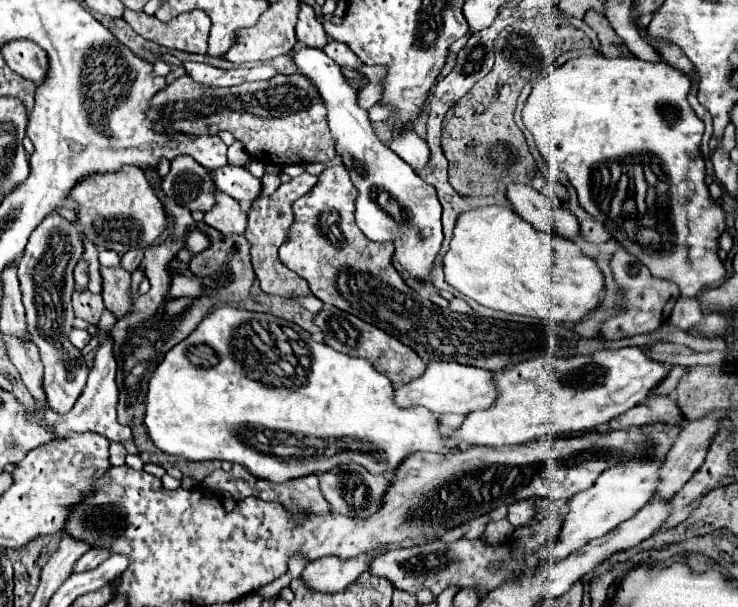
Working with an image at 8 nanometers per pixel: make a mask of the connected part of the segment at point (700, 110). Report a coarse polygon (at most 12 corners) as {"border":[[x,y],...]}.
{"border":[[692,81],[688,103],[692,111],[706,125],[704,133],[704,155],[708,159],[708,141],[712,137],[712,117],[698,103],[698,85]]}

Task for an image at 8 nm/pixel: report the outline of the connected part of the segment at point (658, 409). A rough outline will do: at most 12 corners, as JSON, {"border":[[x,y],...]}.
{"border":[[652,397],[610,421],[612,429],[644,423],[676,423],[680,411],[670,397]]}

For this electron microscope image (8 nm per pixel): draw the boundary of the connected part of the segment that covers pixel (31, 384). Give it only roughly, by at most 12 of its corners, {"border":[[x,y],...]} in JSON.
{"border":[[2,335],[10,361],[34,397],[36,411],[46,407],[42,361],[30,341]]}

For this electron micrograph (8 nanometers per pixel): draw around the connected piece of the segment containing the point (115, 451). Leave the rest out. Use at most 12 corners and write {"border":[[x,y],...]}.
{"border":[[110,443],[110,465],[124,465],[126,449],[122,443]]}

